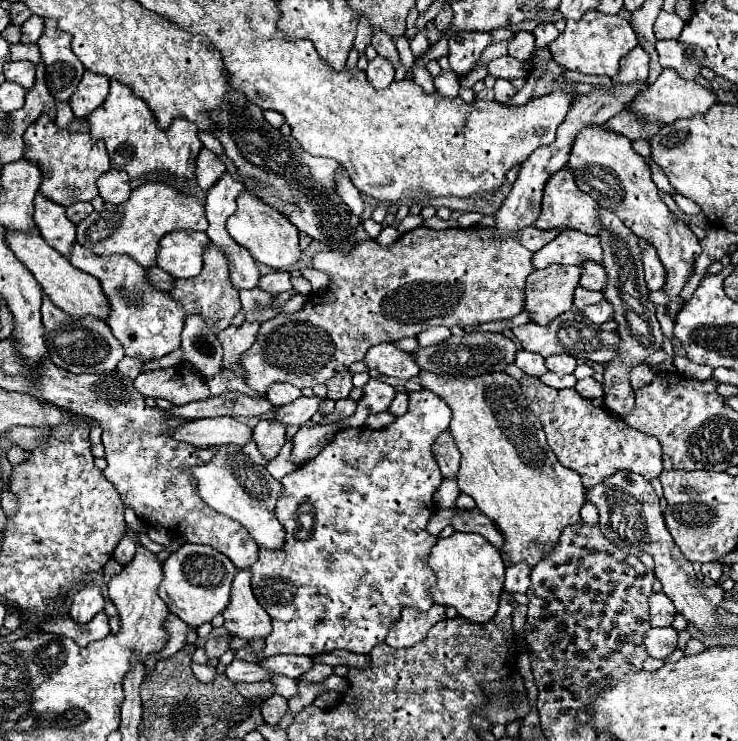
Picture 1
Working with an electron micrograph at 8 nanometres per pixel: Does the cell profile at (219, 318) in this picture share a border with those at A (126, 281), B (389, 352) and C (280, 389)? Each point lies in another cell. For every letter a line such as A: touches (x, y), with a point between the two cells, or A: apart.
A: touches (179, 302)
B: apart
C: apart

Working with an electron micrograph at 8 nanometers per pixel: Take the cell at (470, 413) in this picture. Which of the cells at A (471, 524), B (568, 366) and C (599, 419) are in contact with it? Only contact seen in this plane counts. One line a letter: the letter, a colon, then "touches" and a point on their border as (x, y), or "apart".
A: touches (495, 524)
B: apart
C: touches (546, 438)

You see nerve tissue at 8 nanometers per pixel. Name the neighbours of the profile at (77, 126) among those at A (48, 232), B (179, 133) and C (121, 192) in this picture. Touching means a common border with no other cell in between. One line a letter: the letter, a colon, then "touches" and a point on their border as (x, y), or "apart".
A: touches (51, 199)
B: touches (101, 142)
C: touches (98, 178)

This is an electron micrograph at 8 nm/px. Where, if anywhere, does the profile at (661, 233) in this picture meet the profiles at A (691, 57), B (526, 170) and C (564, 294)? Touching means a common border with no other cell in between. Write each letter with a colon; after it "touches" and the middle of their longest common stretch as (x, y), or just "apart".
A: apart
B: touches (575, 139)
C: apart

